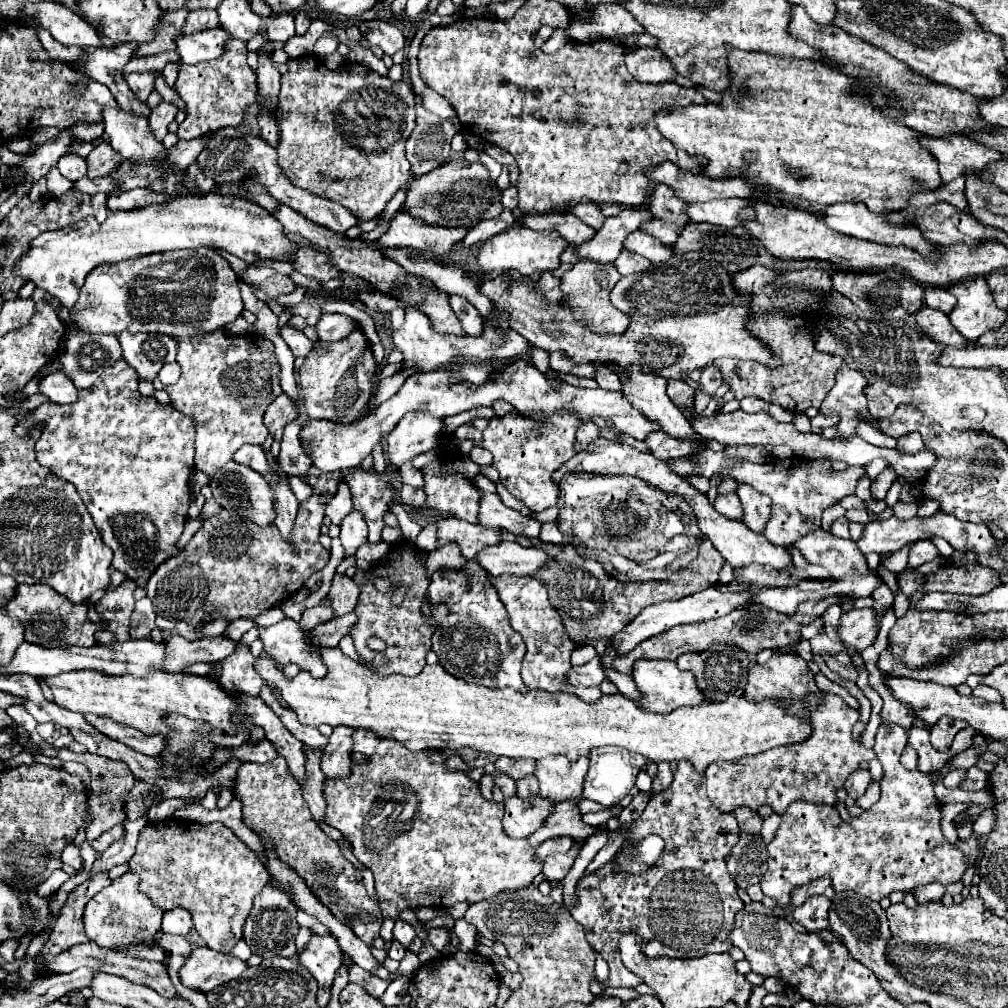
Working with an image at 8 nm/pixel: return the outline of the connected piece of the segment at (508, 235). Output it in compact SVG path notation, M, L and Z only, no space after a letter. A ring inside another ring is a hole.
M516 226L516 228L508 228L506 232L490 238L482 246L482 250L478 254L478 268L484 272L506 268L506 270L516 270L522 276L530 276L534 272L556 270L560 266L560 254L564 252L566 246L568 246L568 242L564 242L564 238L560 238L560 234L554 230L536 232L526 226Z

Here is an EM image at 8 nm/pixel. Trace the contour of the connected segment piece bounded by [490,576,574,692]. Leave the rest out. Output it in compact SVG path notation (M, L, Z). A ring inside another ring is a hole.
M490 576L490 582L498 590L498 596L506 606L510 626L522 634L528 650L522 664L524 684L528 686L528 690L558 692L558 686L566 682L564 674L572 668L570 654L574 650L574 642L566 634L560 614L556 614L556 608L548 602L546 586L542 582L536 582L534 578L520 578L520 576L498 576L498 578Z

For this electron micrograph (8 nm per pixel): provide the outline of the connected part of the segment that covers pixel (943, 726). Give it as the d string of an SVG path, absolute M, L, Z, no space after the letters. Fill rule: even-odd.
M940 718L932 730L930 730L930 736L932 736L932 746L940 752L946 752L950 749L954 736L964 730L968 726L968 722L964 720L954 720L954 718Z

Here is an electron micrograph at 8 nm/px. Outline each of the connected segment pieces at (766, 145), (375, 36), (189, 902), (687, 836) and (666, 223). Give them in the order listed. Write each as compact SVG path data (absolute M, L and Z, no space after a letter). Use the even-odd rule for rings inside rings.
M732 50L728 62L732 68L732 90L722 94L722 104L690 104L686 108L672 108L670 112L662 110L656 114L656 124L664 138L688 154L702 154L708 158L708 166L704 168L706 176L746 176L754 186L774 188L792 198L804 198L820 206L854 200L864 202L870 212L908 208L910 196L920 192L916 182L922 182L926 190L938 190L942 186L934 154L920 144L922 134L874 108L868 84L852 80L840 70L816 60ZM742 86L748 90L748 96L742 102L736 102L732 92ZM790 170L802 170L808 178L796 180Z
M380 20L364 22L360 26L360 30L372 46L380 46L384 50L384 54L388 54L388 56L396 54L398 50L402 50L406 46L404 34L390 22L380 22Z
M174 818L150 822L142 828L136 854L130 860L130 870L140 876L138 890L144 892L164 912L176 906L188 910L194 920L194 928L206 946L222 954L228 954L242 938L242 926L252 908L252 898L270 882L270 874L266 872L260 858L228 826L176 822Z
M680 760L680 762L678 762L678 770L676 770L676 774L674 774L674 782L672 782L666 790L662 790L662 792L658 792L658 794L654 794L654 796L650 798L650 802L648 802L646 810L642 812L642 816L640 816L640 818L634 822L634 826L628 830L628 836L626 836L626 842L622 844L622 848L626 848L626 846L636 846L636 844L638 844L640 840L644 840L648 834L658 834L658 836L664 840L664 844L666 844L666 846L664 846L664 852L662 852L662 856L660 856L660 862L656 862L656 866L650 866L644 874L624 874L622 870L618 870L618 862L614 860L614 862L610 862L610 864L598 868L594 874L584 876L584 878L578 882L578 886L576 886L576 894L578 894L580 902L578 902L578 906L572 910L572 916L584 926L584 932L586 932L586 938L588 938L590 946L592 946L596 952L600 952L600 954L604 956L604 960L608 962L608 966L610 966L610 978L608 978L606 982L602 982L602 990L617 987L634 988L642 983L642 980L630 972L621 961L618 943L622 934L628 934L628 932L638 934L638 936L644 940L642 952L644 952L648 958L658 958L658 956L670 956L670 958L700 958L700 956L706 956L706 954L712 954L712 952L728 952L728 950L732 948L732 942L728 940L728 934L732 932L732 922L734 922L736 912L740 912L740 910L744 908L744 902L742 902L742 900L738 898L738 894L736 894L736 884L734 884L732 876L728 874L728 870L726 870L726 860L724 860L726 854L730 852L730 848L732 848L732 846L736 844L736 840L738 840L738 822L736 822L736 818L734 818L732 812L720 812L720 810L716 810L716 806L712 806L712 802L708 800L708 794L706 794L706 790L704 790L704 772L694 770L692 762L688 762L688 760ZM686 866L706 866L706 872L702 874L702 872L698 870L698 878L694 878L694 876L696 876L696 874L694 874L696 870L694 870L694 868L686 868Z
M656 184L648 208L654 218L650 222L644 222L642 230L662 240L664 244L674 244L680 236L680 230L690 222L688 214L684 214L684 206L688 204L682 198L676 198L676 194L668 190L668 186Z

